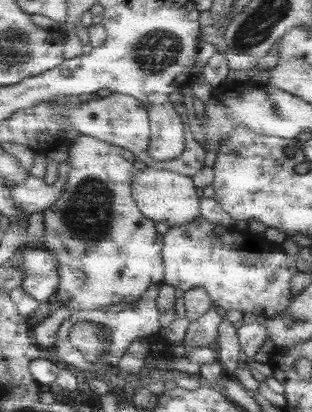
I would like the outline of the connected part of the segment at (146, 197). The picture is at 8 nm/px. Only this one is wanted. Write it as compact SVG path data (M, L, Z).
M147 167L133 175L132 194L140 211L155 223L166 222L170 227L191 223L201 216L197 187L187 175L174 171Z

